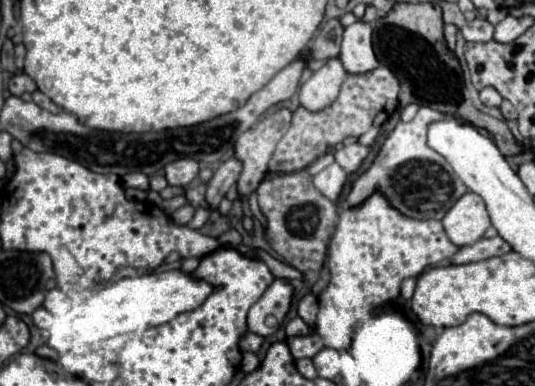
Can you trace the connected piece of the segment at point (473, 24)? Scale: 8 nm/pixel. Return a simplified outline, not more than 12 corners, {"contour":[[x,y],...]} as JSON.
{"contour":[[479,17],[467,23],[465,41],[491,41],[493,25]]}

